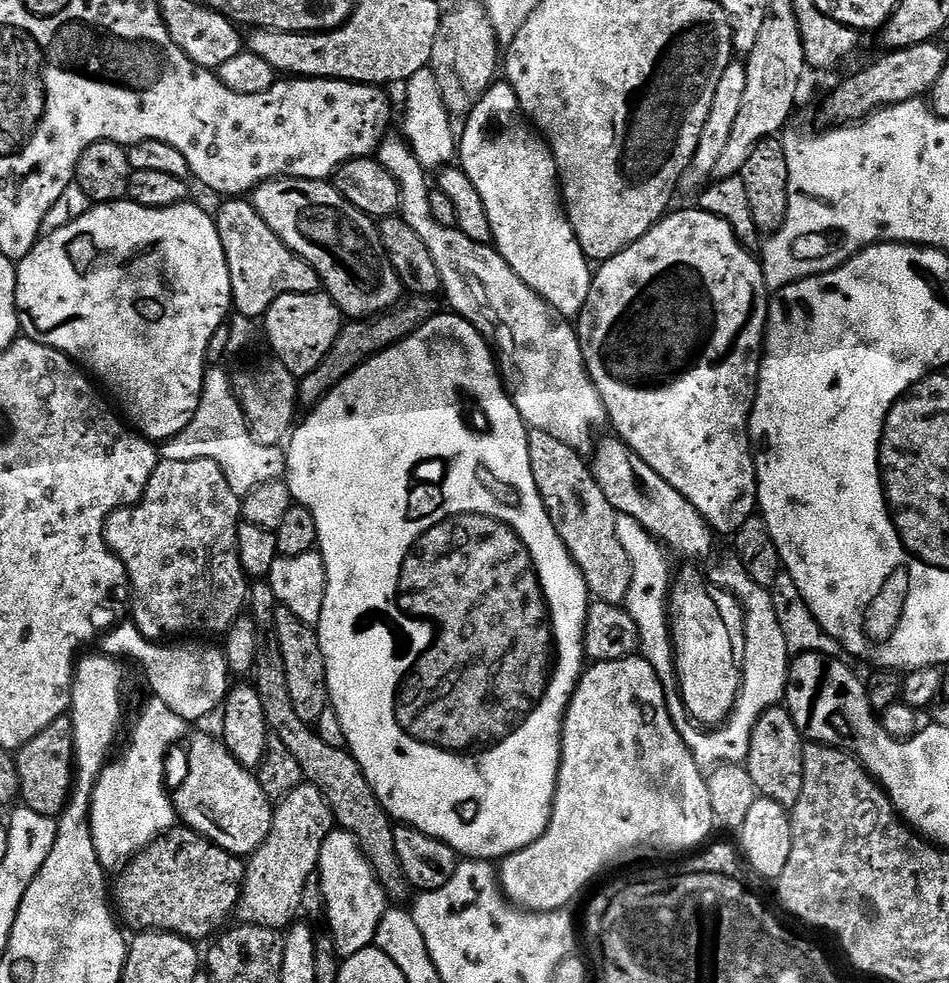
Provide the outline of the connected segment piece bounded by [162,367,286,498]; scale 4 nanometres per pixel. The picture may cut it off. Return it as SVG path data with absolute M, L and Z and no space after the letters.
M209 367L205 371L202 398L190 426L186 426L186 430L173 436L171 440L163 441L162 456L163 459L174 462L218 462L222 474L226 474L226 482L230 482L236 495L241 498L266 482L281 479L286 472L285 449L280 446L262 446L262 442L254 439L229 373L224 373L220 368Z

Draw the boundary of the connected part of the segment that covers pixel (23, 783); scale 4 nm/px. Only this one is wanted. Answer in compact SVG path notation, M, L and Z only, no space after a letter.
M71 715L54 718L42 734L34 734L26 746L15 753L20 783L20 800L23 807L34 810L43 816L59 817L68 804L74 787L74 765L76 762L76 743Z

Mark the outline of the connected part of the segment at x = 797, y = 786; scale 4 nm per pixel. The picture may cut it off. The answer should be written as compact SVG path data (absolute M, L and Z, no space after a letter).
M787 707L767 708L758 718L750 738L750 754L746 767L750 778L754 778L757 793L763 799L778 802L789 810L796 805L802 794L802 782L804 781L805 743Z

